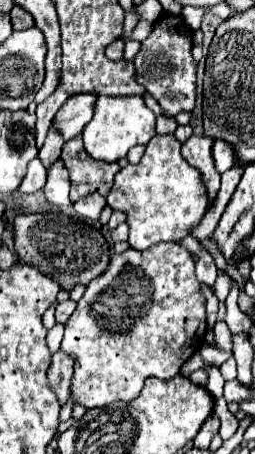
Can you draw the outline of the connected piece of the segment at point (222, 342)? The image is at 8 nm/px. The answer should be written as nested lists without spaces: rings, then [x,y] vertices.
[[[217,321],[215,327],[213,327],[213,331],[215,331],[217,347],[223,349],[223,351],[231,351],[231,331],[229,331],[227,323],[225,321]]]

